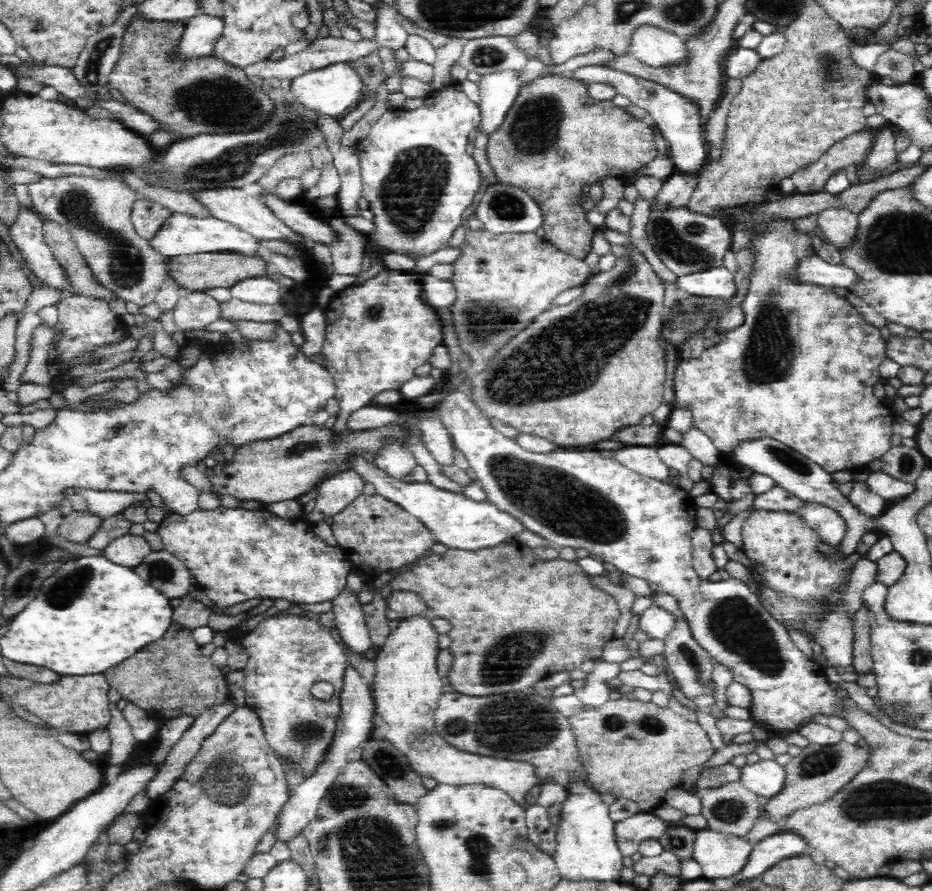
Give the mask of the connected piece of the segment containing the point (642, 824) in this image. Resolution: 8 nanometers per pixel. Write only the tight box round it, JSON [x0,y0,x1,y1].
[615,813,671,856]

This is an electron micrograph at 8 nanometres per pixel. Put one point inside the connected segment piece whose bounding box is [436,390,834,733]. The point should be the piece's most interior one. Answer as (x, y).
(642, 526)

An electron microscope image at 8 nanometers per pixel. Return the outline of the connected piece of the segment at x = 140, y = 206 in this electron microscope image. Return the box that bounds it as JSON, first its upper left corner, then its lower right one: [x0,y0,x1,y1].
[132,197,175,240]

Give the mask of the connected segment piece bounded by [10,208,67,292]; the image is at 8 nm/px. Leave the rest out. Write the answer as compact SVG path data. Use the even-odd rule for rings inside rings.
M23 208L23 212L10 225L10 234L34 276L46 285L60 287L67 292L64 275L43 239L43 220Z

